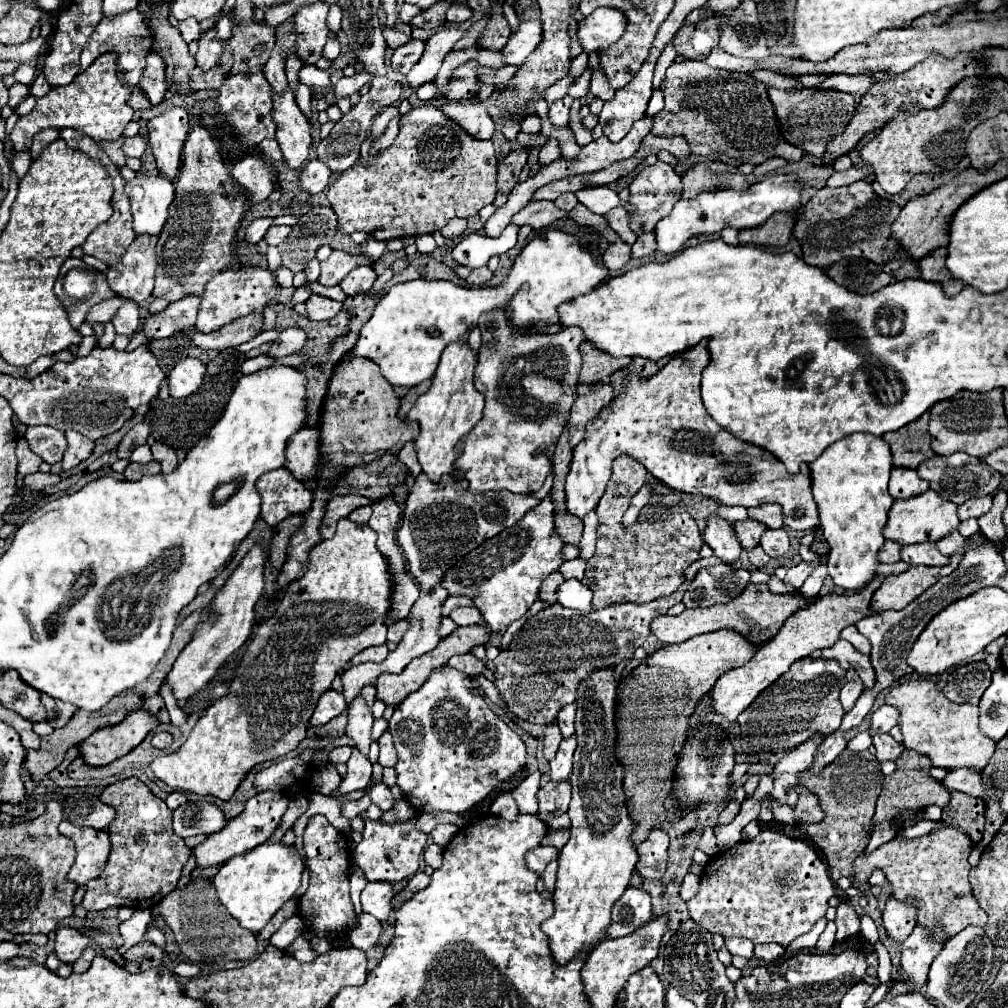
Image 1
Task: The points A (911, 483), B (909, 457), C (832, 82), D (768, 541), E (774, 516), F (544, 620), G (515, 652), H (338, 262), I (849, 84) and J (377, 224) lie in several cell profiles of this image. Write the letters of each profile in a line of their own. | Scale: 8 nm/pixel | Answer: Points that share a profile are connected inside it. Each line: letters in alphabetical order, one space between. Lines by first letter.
A
B
C I
D
E
F G
H
J

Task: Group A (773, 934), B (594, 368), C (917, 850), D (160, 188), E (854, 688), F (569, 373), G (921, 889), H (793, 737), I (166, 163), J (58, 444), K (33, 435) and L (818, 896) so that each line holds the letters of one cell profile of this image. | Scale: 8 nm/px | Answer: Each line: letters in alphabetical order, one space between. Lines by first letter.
A L
B
C G
D
E
F
H
I
J K

